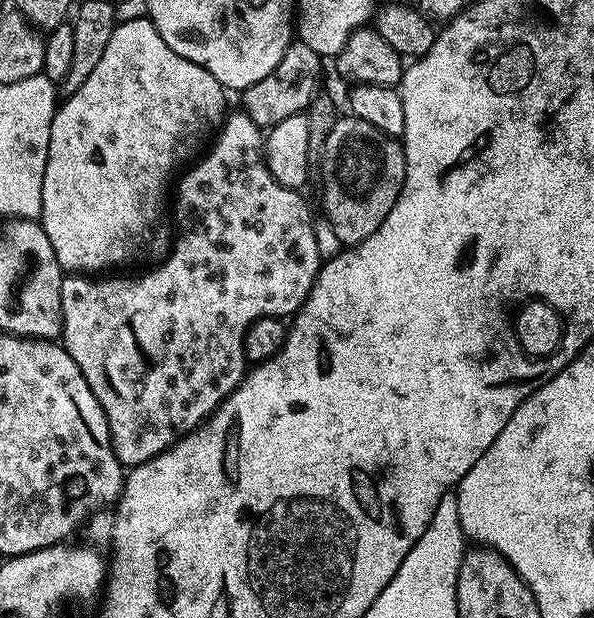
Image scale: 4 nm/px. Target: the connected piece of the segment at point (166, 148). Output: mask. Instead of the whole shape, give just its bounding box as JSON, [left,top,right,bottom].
[40,18,228,273]

